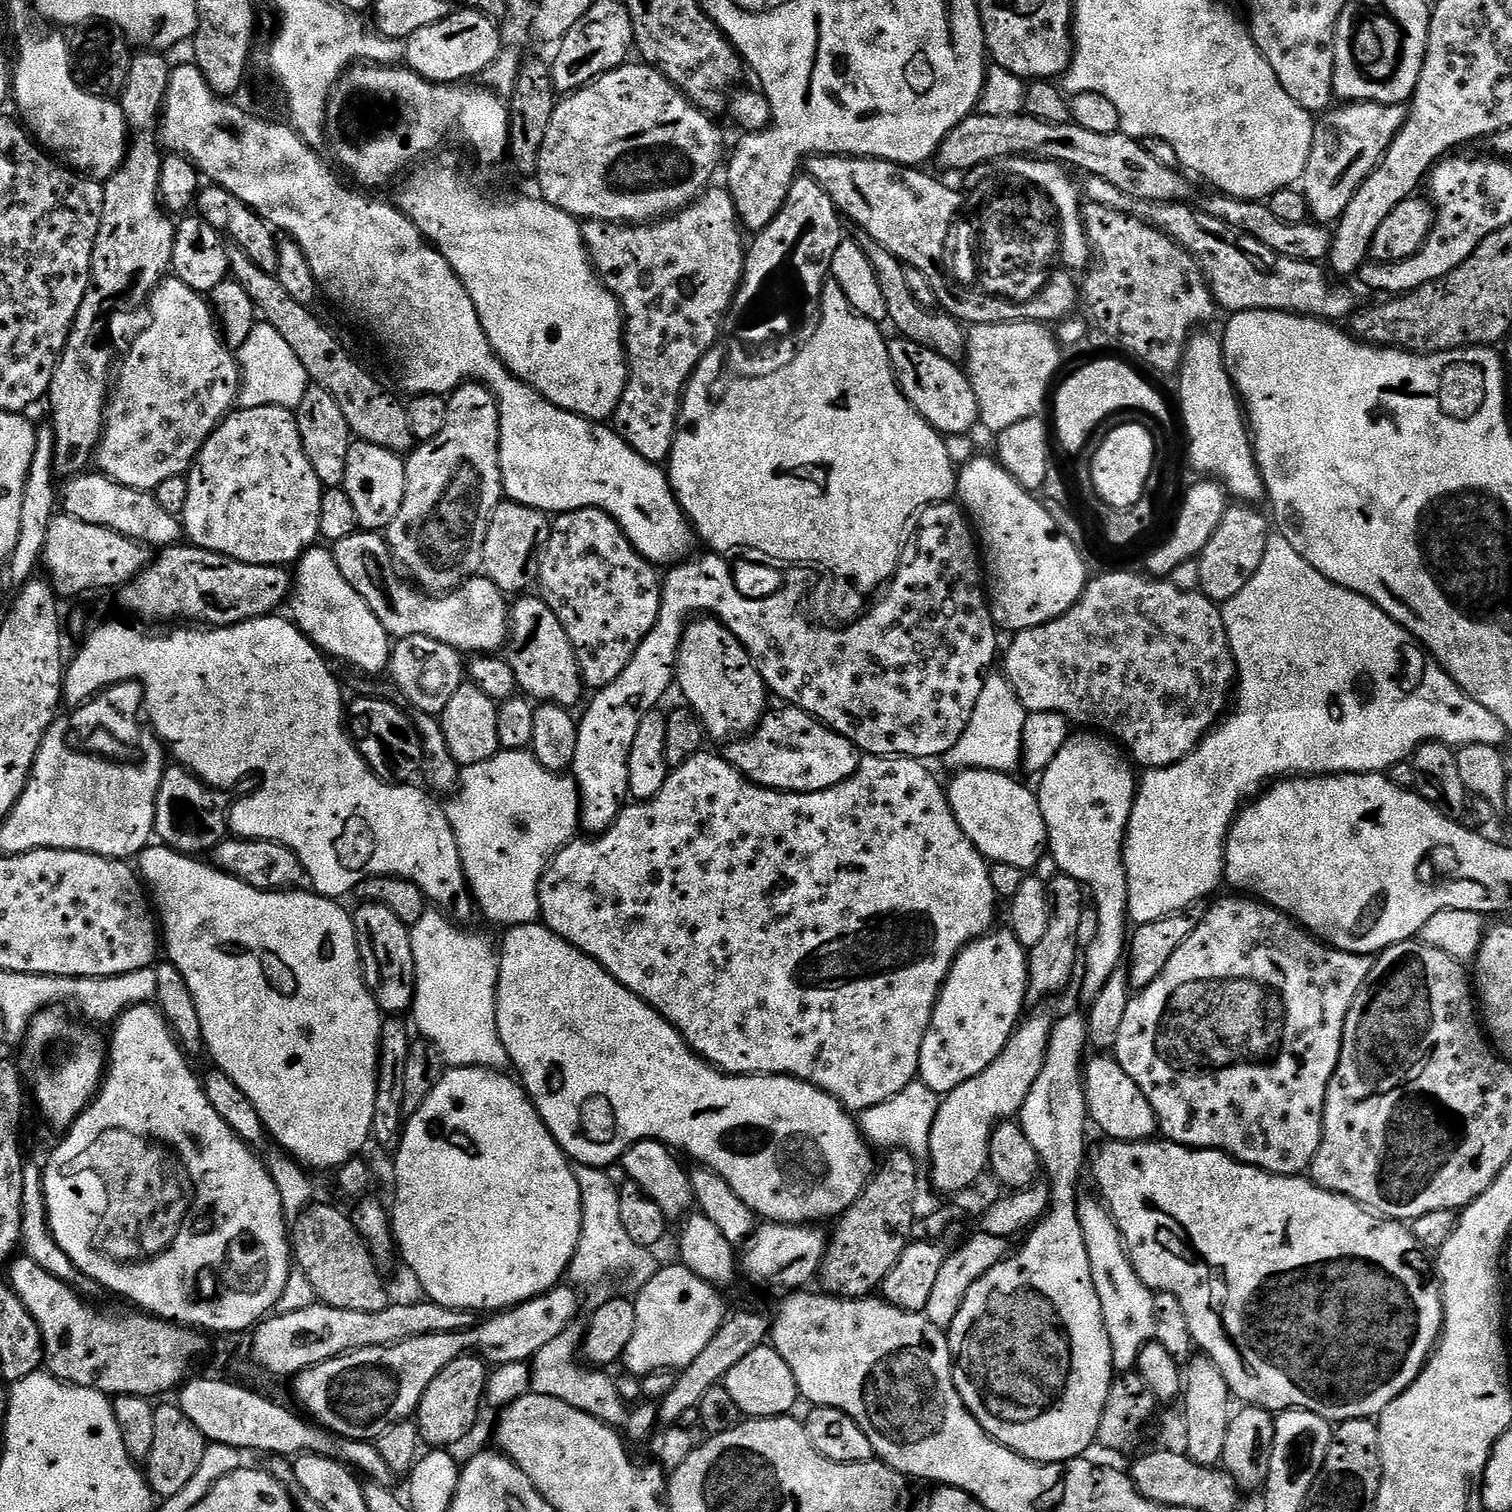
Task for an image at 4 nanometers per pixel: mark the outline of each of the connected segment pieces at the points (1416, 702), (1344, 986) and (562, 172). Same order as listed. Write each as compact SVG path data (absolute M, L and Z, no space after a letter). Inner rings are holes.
M1279 534L1269 535L1266 542L1266 554L1262 554L1262 566L1258 566L1258 574L1254 574L1254 578L1250 578L1250 582L1246 582L1246 586L1242 586L1242 590L1238 590L1238 594L1234 594L1234 598L1227 600L1222 605L1224 613L1224 635L1228 638L1228 644L1232 647L1232 656L1236 660L1236 675L1238 683L1234 688L1234 703L1231 705L1230 711L1221 719L1220 723L1201 740L1198 747L1193 750L1186 758L1182 758L1177 764L1171 764L1165 768L1147 769L1139 777L1138 787L1136 790L1136 801L1132 807L1130 814L1130 822L1128 823L1128 836L1124 839L1124 865L1126 866L1126 874L1128 875L1128 903L1126 905L1128 914L1133 925L1145 924L1146 922L1154 922L1158 918L1168 916L1171 912L1182 912L1186 908L1191 908L1193 904L1203 901L1203 896L1208 896L1215 890L1224 880L1224 846L1228 842L1228 831L1232 829L1232 823L1236 821L1240 814L1241 808L1249 803L1253 798L1261 795L1262 789L1269 782L1275 782L1281 778L1296 778L1306 776L1334 776L1345 772L1382 772L1387 773L1398 762L1409 759L1412 753L1420 747L1421 744L1447 744L1449 748L1455 750L1465 748L1466 746L1494 746L1500 748L1504 739L1509 739L1510 734L1506 730L1506 726L1494 714L1490 714L1490 710L1486 710L1486 706L1482 706L1482 702L1474 702L1474 698L1470 698L1464 691L1457 686L1454 678L1450 678L1450 674L1446 674L1446 670L1441 668L1423 648L1414 639L1409 632L1402 626L1398 626L1398 622L1394 622L1385 612L1378 610L1378 606L1374 602L1370 602L1366 598L1362 598L1358 594L1354 594L1350 590L1346 590L1342 586L1338 586L1334 582L1327 580L1322 574L1318 574L1318 570L1314 570L1314 566L1310 566L1310 562L1306 562L1306 558L1302 558L1298 554L1298 550L1294 550L1294 546L1290 546L1290 542L1286 542L1286 538Z
M1255 898L1236 899L1240 900L1224 900L1221 904L1214 905L1213 908L1209 907L1204 913L1204 920L1198 926L1198 930L1194 930L1194 934L1186 937L1182 942L1182 946L1178 946L1174 958L1170 958L1170 962L1166 962L1166 970L1162 970L1162 974L1158 978L1154 978L1154 982L1150 982L1148 988L1137 991L1131 997L1129 1005L1126 1006L1126 1014L1123 1015L1122 1026L1119 1027L1118 1040L1114 1049L1114 1059L1122 1066L1122 1070L1126 1070L1126 1074L1130 1074L1130 1078L1134 1078L1134 1082L1138 1082L1138 1090L1142 1090L1142 1094L1146 1094L1146 1102L1150 1102L1150 1106L1156 1115L1156 1127L1159 1135L1165 1141L1180 1144L1184 1148L1214 1148L1218 1152L1227 1152L1233 1160L1239 1160L1241 1164L1249 1164L1255 1168L1260 1168L1263 1172L1272 1172L1275 1176L1299 1176L1311 1169L1314 1154L1318 1154L1318 1146L1322 1142L1322 1130L1324 1129L1326 1090L1328 1089L1330 1078L1340 1061L1342 1038L1344 1037L1348 1011L1354 1002L1354 998L1363 990L1364 983L1368 981L1368 975L1374 960L1372 956L1359 956L1353 952L1343 952L1317 940L1311 932L1301 928L1295 920L1285 916L1277 908L1272 908L1268 904L1261 904Z
M626 62L623 64L621 68L616 68L612 72L607 72L605 76L599 76L593 84L588 84L584 88L579 88L577 92L565 95L563 99L557 103L556 109L554 110L554 118L550 118L550 130L546 130L546 142L542 142L542 154L538 158L538 170L536 171L534 180L535 183L540 183L540 190L538 190L539 195L543 197L543 200L547 202L550 206L554 206L558 210L562 210L566 214L570 214L571 216L575 216L579 218L581 221L586 220L609 220L612 224L646 224L649 222L655 222L661 218L667 218L675 213L681 212L683 208L688 207L689 204L693 204L697 198L703 196L706 189L713 183L712 180L716 176L716 171L721 171L722 165L726 160L726 148L724 152L724 132L722 129L716 125L717 121L713 119L713 117L709 116L708 113L704 112L701 108L696 108L691 102L684 97L675 88L672 83L669 82L664 75L656 68L649 68L647 64L643 62L635 62L636 64L632 64L633 62Z

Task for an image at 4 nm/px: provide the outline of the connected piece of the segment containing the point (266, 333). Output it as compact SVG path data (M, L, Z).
M258 322L254 330L250 330L250 338L242 342L238 349L238 359L240 361L240 394L238 404L240 408L257 408L258 406L278 406L279 408L296 409L302 402L306 390L310 386L306 369L302 367L302 362L294 355L294 350L290 350L286 338L274 330L267 322Z

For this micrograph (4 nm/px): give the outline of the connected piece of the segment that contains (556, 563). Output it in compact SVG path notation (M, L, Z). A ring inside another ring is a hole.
M583 508L562 512L552 520L552 533L540 557L538 592L550 610L554 610L558 622L562 622L566 638L570 638L570 646L574 646L580 676L589 689L599 690L610 686L614 678L626 670L630 658L634 658L654 622L658 622L662 576L656 572L659 572L657 565L651 564L624 537L618 522L614 522L614 518L602 510Z

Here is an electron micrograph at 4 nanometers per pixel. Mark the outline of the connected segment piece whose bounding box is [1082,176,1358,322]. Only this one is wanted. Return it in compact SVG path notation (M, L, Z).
M1088 176L1085 181L1082 192L1091 203L1110 206L1119 212L1136 216L1182 245L1196 260L1208 288L1212 291L1212 297L1223 311L1225 308L1225 313L1270 310L1315 316L1329 322L1344 322L1357 311L1355 294L1350 289L1335 284L1340 282L1333 279L1323 263L1280 256L1246 233L1237 232L1226 222L1202 210L1196 209L1195 212L1191 203L1155 204L1124 196L1118 186L1110 186L1110 182L1097 176Z

